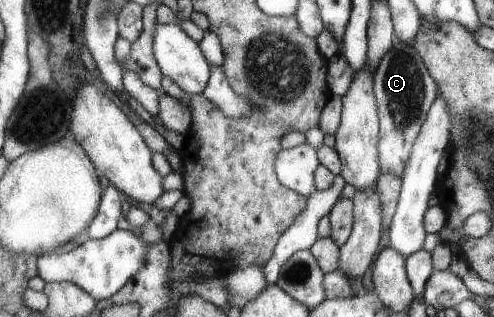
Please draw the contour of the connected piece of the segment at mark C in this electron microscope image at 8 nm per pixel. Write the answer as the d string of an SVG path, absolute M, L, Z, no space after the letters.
M394 39L388 52L380 58L373 72L373 94L378 119L378 166L382 174L401 176L410 156L410 148L418 136L430 105L438 93L438 86L428 74L422 58L412 44Z

